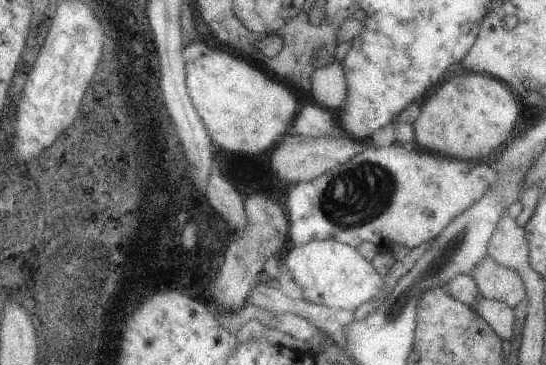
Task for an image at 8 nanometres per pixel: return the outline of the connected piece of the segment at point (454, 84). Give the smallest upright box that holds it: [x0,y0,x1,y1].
[413,72,519,160]

